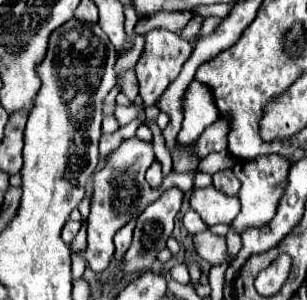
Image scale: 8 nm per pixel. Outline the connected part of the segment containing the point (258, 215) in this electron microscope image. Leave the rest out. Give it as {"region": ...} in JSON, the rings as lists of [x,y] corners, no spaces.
{"region":[[[269,155],[269,159],[257,159],[253,163],[249,161],[237,161],[233,171],[235,177],[241,181],[241,189],[237,193],[239,201],[241,201],[241,213],[237,215],[237,219],[231,223],[231,227],[235,227],[239,233],[245,227],[263,227],[265,223],[269,223],[269,219],[273,219],[275,211],[277,211],[277,199],[281,199],[281,189],[285,187],[287,181],[287,173],[289,173],[289,163],[281,163],[281,159],[277,159],[277,155]]]}

